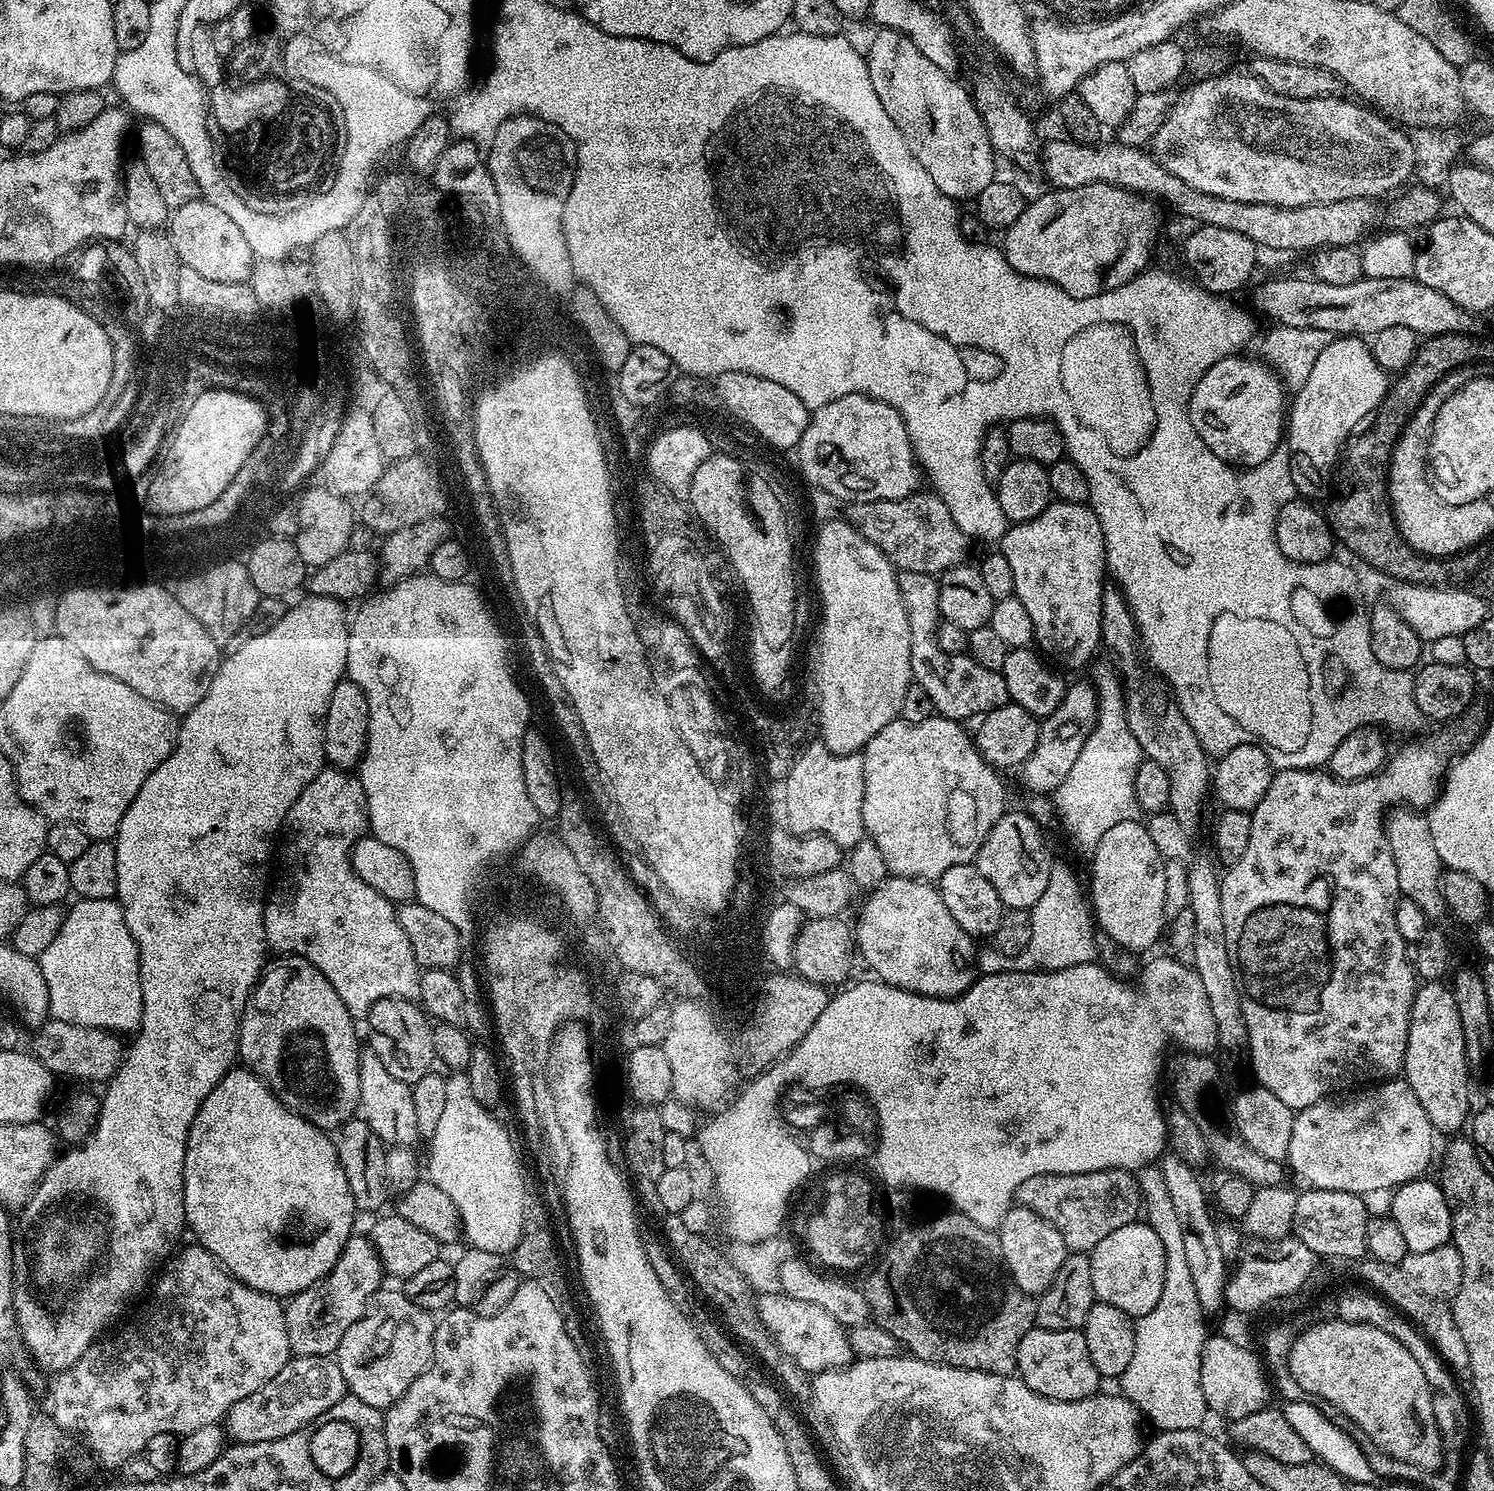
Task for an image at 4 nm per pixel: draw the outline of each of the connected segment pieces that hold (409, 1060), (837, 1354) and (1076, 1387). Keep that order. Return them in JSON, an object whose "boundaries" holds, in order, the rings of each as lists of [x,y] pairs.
{"boundaries":[[[[408,998],[377,1000],[367,1009],[367,1020],[372,1031],[366,1040],[367,1047],[378,1054],[382,1066],[386,1066],[394,1078],[411,1086],[418,1082],[418,1078],[433,1071],[436,1051],[432,1041],[432,1024],[419,1003]]],[[[778,1292],[768,1295],[760,1301],[761,1316],[768,1321],[769,1328],[776,1332],[784,1348],[796,1356],[796,1360],[806,1360],[809,1373],[825,1372],[828,1368],[847,1368],[854,1357],[848,1341],[848,1332],[843,1324],[833,1316],[826,1314],[822,1306],[814,1306],[814,1302],[802,1302],[787,1296],[781,1300]]],[[[1033,1326],[1018,1346],[1016,1372],[1018,1379],[1031,1392],[1051,1400],[1062,1402],[1085,1400],[1087,1396],[1097,1395],[1101,1391],[1102,1377],[1094,1362],[1090,1362],[1090,1350],[1086,1346],[1086,1338],[1083,1331],[1074,1328],[1046,1330]]]]}

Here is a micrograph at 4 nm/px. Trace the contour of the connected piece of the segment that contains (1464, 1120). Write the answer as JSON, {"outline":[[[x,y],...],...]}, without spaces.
{"outline":[[[1424,982],[1416,989],[1416,997],[1414,998],[1414,1006],[1412,1007],[1412,1013],[1410,1014],[1410,1034],[1408,1035],[1408,1041],[1406,1042],[1406,1058],[1404,1059],[1404,1071],[1402,1073],[1403,1079],[1408,1081],[1410,1090],[1414,1090],[1415,1096],[1418,1098],[1418,1102],[1422,1106],[1422,1110],[1426,1110],[1426,1118],[1430,1118],[1433,1129],[1437,1133],[1440,1132],[1452,1132],[1448,1134],[1456,1134],[1460,1127],[1467,1125],[1470,1120],[1470,1113],[1473,1111],[1474,1103],[1472,1104],[1472,1096],[1468,1093],[1468,1075],[1470,1075],[1470,1069],[1468,1067],[1468,1059],[1466,1058],[1466,1042],[1464,1041],[1464,1035],[1462,1034],[1462,1018],[1458,1018],[1458,1002],[1454,1002],[1454,994],[1451,987],[1444,982]]]}

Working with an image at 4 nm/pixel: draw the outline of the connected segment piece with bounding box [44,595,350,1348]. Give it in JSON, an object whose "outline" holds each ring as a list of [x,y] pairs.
{"outline":[[[309,595],[307,599],[308,600],[302,601],[301,604],[294,605],[293,608],[273,626],[273,628],[268,628],[265,632],[260,632],[257,636],[250,637],[249,640],[237,650],[237,652],[232,652],[229,656],[227,653],[227,655],[221,659],[220,669],[214,674],[212,684],[208,688],[207,696],[204,696],[202,702],[195,704],[191,710],[183,713],[176,733],[176,745],[172,747],[170,755],[166,757],[163,762],[154,769],[154,771],[152,771],[150,778],[146,778],[146,782],[142,782],[142,790],[138,790],[138,794],[134,794],[134,802],[130,802],[126,814],[122,814],[122,822],[118,826],[118,830],[114,837],[116,857],[118,858],[118,886],[116,887],[115,899],[120,901],[120,905],[124,911],[124,917],[126,918],[126,926],[130,930],[130,934],[138,946],[138,954],[140,955],[140,981],[142,982],[142,1018],[140,1019],[138,1031],[131,1037],[131,1040],[133,1039],[132,1044],[130,1040],[130,1043],[127,1045],[124,1053],[124,1061],[122,1061],[119,1068],[116,1069],[112,1079],[107,1081],[105,1088],[108,1089],[106,1089],[105,1092],[102,1092],[100,1117],[97,1119],[96,1128],[93,1130],[92,1136],[83,1144],[69,1147],[67,1149],[68,1153],[66,1153],[65,1156],[64,1153],[57,1155],[56,1159],[53,1160],[51,1166],[44,1175],[46,1178],[46,1184],[50,1184],[52,1188],[66,1188],[66,1190],[77,1189],[83,1193],[94,1194],[105,1209],[108,1207],[108,1212],[112,1215],[112,1237],[108,1240],[108,1265],[105,1266],[104,1273],[102,1273],[101,1276],[94,1277],[89,1284],[85,1283],[83,1287],[80,1288],[84,1294],[84,1296],[80,1296],[80,1348],[88,1348],[94,1342],[99,1341],[101,1337],[109,1331],[107,1328],[127,1310],[128,1303],[130,1303],[140,1291],[143,1293],[145,1289],[149,1287],[154,1273],[173,1255],[174,1249],[181,1243],[181,1241],[179,1242],[180,1231],[185,1231],[186,1228],[186,1221],[184,1219],[184,1159],[186,1158],[186,1146],[188,1145],[188,1131],[194,1122],[194,1118],[198,1114],[198,1110],[202,1106],[202,1102],[206,1102],[206,1098],[210,1094],[212,1087],[214,1087],[216,1083],[228,1073],[229,1068],[233,1067],[238,1060],[240,1016],[244,1013],[244,1007],[248,1001],[248,993],[256,987],[256,982],[260,978],[260,973],[263,972],[266,967],[266,959],[264,960],[264,952],[266,953],[266,941],[264,938],[264,905],[266,903],[266,888],[264,892],[264,867],[268,864],[268,851],[272,848],[272,835],[274,835],[275,832],[277,835],[277,833],[281,831],[284,820],[288,816],[288,812],[294,806],[298,794],[302,794],[302,790],[306,790],[306,786],[310,786],[310,782],[326,766],[326,761],[324,759],[324,719],[330,710],[330,698],[334,694],[334,686],[338,686],[338,682],[345,679],[346,669],[348,667],[348,629],[350,627],[350,620],[349,617],[344,617],[345,605],[341,603],[341,601],[331,600],[325,596]]]}

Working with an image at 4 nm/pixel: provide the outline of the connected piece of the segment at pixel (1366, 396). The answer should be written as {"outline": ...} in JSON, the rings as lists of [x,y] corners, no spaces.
{"outline":[[[1336,336],[1322,350],[1305,384],[1295,389],[1293,396],[1296,397],[1293,400],[1291,397],[1286,412],[1286,447],[1295,457],[1292,477],[1301,497],[1316,502],[1319,496],[1329,495],[1330,484],[1324,479],[1333,475],[1342,449],[1353,433],[1380,407],[1389,387],[1389,373],[1378,366],[1371,347],[1363,339]]]}

